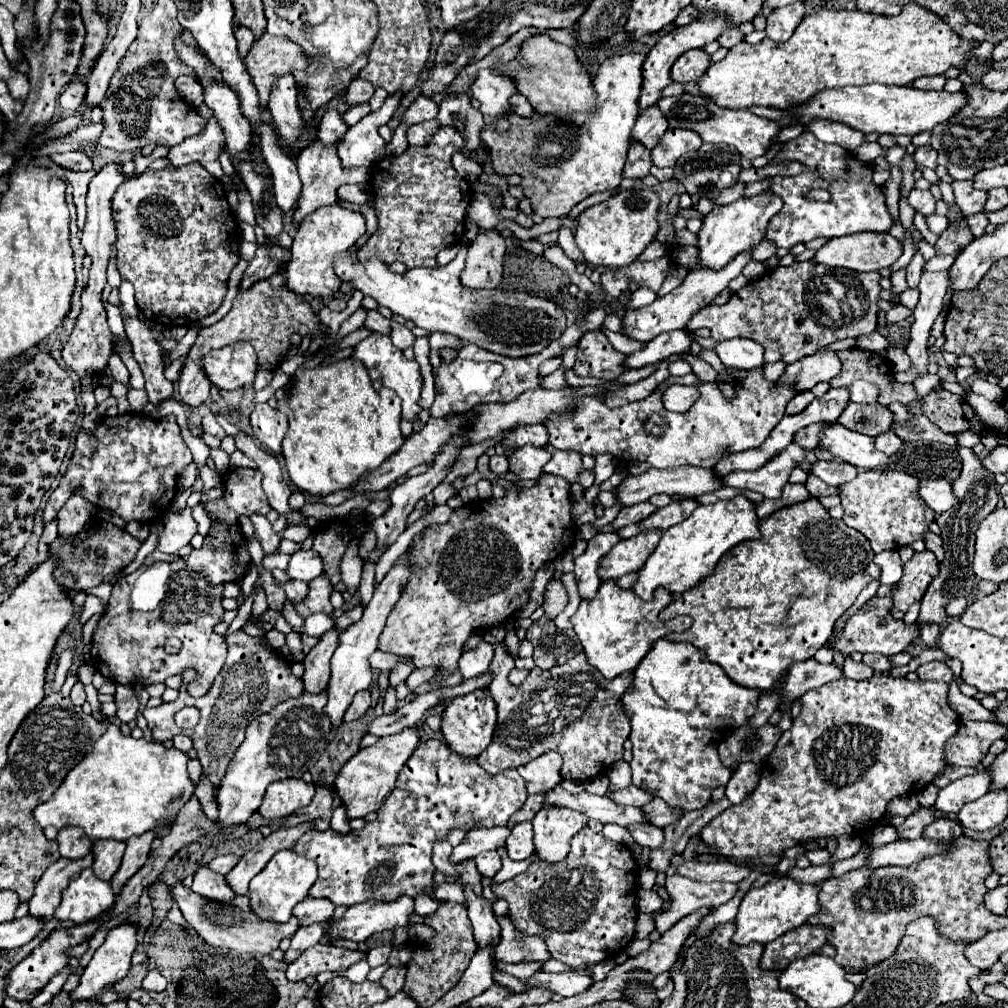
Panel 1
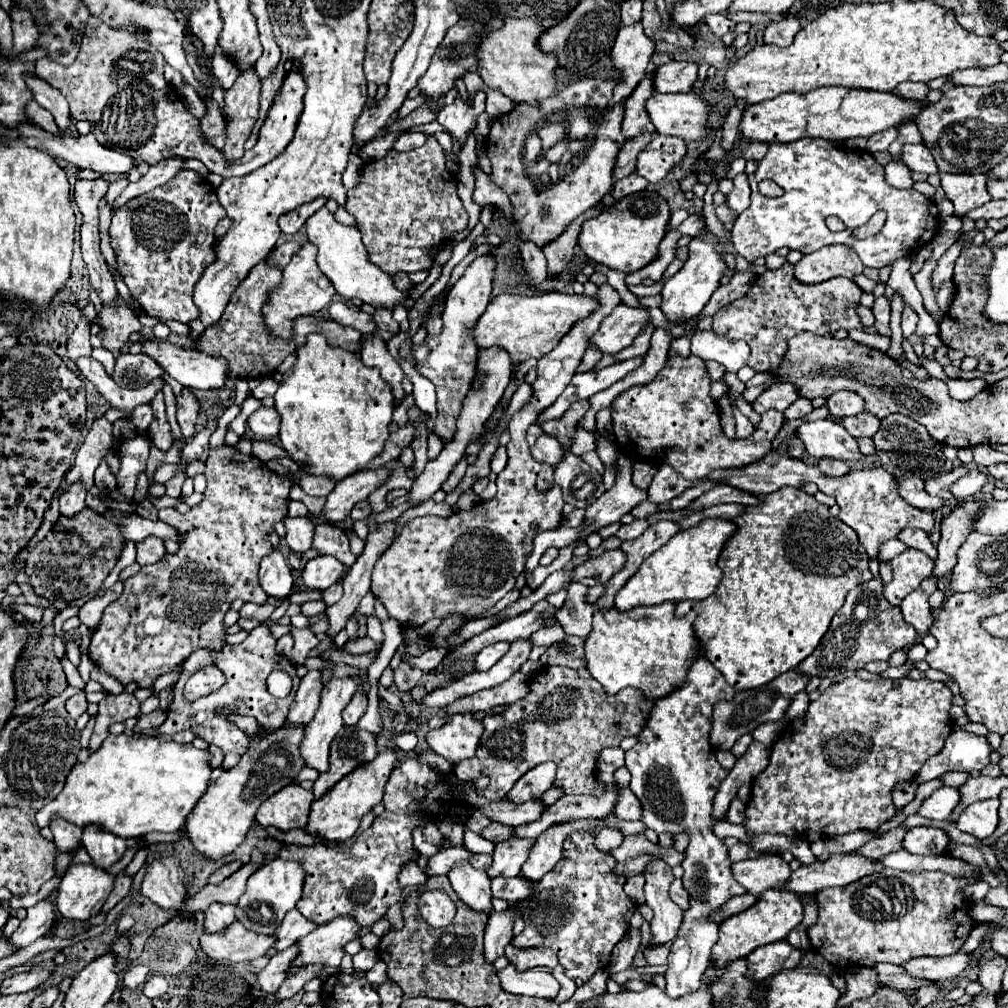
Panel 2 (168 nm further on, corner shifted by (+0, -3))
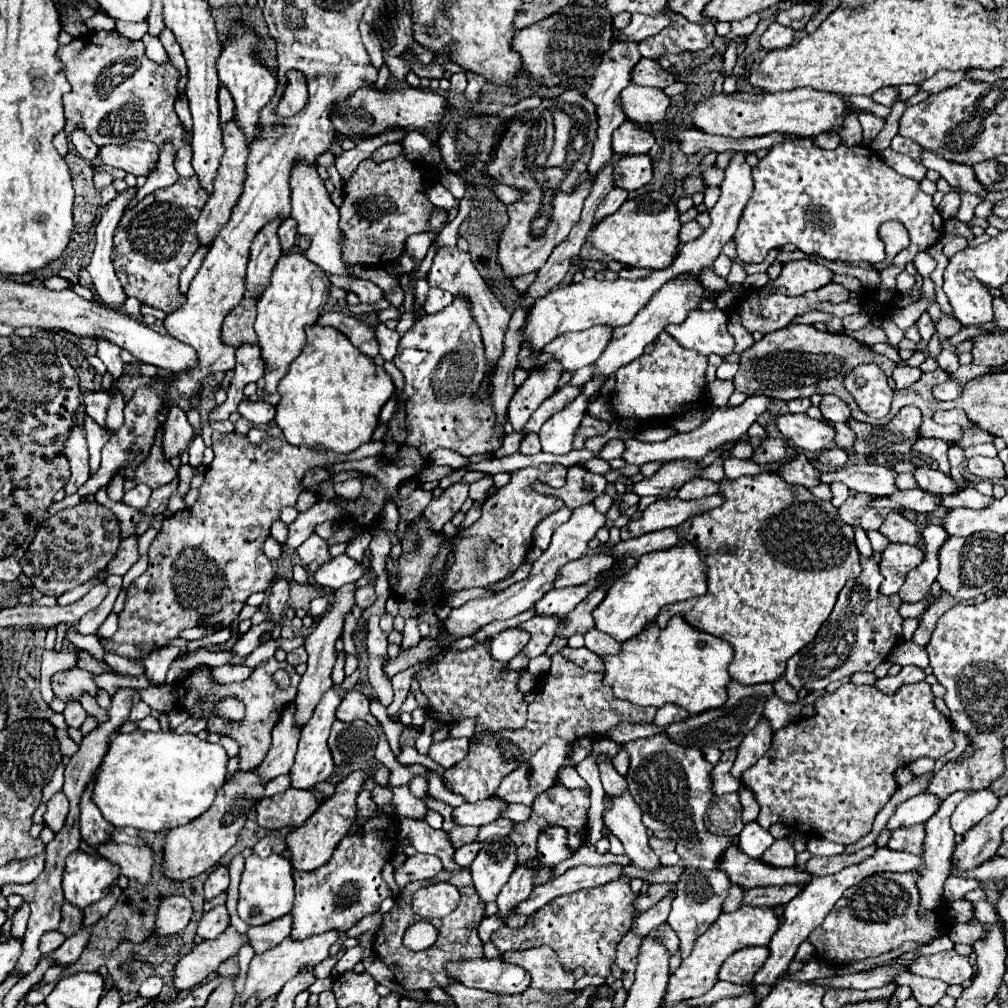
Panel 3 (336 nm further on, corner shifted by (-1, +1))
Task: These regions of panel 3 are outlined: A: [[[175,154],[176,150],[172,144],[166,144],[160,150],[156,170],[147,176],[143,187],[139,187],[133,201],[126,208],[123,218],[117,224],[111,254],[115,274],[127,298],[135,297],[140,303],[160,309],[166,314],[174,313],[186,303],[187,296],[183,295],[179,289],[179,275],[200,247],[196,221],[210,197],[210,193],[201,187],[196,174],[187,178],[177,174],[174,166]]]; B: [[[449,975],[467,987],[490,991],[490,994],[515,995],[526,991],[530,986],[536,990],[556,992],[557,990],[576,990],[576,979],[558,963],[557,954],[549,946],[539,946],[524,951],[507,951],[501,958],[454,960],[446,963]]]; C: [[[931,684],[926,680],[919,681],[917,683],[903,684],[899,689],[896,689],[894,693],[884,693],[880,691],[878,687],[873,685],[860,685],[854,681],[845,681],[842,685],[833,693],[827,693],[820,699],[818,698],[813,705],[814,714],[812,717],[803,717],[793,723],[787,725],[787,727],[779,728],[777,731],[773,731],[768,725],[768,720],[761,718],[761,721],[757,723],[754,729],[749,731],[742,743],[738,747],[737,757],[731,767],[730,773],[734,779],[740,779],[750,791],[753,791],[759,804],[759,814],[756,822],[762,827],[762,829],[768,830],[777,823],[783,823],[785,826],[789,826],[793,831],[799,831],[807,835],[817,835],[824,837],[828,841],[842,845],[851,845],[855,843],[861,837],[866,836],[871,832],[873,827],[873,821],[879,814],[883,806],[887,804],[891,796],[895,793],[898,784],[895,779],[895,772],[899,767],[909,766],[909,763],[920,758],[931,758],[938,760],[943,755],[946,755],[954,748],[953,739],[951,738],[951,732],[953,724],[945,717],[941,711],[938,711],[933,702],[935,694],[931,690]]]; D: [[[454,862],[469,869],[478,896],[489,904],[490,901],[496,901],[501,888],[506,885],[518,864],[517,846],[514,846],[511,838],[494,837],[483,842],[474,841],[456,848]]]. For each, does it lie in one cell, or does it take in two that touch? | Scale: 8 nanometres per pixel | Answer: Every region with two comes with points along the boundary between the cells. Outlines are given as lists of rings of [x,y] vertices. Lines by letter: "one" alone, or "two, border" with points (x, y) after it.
A: two, border (180, 177), (169, 186), (157, 188), (146, 194), (126, 210)
B: two, border (501, 958), (521, 966), (529, 974), (530, 985)
C: two, border (774, 732), (771, 735), (772, 738), (767, 750), (741, 775), (740, 779)
D: two, border (483, 842), (476, 855), (469, 867)

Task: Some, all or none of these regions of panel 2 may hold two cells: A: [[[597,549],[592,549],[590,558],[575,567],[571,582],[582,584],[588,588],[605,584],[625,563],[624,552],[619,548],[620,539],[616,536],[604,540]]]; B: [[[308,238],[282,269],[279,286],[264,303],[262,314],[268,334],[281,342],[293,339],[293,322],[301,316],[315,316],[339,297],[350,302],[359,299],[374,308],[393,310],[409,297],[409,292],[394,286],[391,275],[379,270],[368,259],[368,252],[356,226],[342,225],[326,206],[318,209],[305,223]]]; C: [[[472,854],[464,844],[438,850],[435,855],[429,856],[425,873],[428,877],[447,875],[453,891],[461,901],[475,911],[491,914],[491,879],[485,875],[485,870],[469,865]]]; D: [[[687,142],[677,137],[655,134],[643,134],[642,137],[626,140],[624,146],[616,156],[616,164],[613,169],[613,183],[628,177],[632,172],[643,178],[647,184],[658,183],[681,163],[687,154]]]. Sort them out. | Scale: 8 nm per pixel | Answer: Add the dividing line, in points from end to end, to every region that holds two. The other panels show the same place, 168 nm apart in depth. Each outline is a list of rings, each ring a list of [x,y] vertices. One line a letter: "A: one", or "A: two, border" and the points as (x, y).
A: two, border (618, 548), (607, 549), (598, 555), (590, 557)
B: two, border (307, 239), (316, 248), (317, 267), (331, 283), (337, 296)
C: two, border (468, 862), (457, 861), (448, 870), (447, 874)
D: two, border (653, 134), (636, 156), (634, 171)

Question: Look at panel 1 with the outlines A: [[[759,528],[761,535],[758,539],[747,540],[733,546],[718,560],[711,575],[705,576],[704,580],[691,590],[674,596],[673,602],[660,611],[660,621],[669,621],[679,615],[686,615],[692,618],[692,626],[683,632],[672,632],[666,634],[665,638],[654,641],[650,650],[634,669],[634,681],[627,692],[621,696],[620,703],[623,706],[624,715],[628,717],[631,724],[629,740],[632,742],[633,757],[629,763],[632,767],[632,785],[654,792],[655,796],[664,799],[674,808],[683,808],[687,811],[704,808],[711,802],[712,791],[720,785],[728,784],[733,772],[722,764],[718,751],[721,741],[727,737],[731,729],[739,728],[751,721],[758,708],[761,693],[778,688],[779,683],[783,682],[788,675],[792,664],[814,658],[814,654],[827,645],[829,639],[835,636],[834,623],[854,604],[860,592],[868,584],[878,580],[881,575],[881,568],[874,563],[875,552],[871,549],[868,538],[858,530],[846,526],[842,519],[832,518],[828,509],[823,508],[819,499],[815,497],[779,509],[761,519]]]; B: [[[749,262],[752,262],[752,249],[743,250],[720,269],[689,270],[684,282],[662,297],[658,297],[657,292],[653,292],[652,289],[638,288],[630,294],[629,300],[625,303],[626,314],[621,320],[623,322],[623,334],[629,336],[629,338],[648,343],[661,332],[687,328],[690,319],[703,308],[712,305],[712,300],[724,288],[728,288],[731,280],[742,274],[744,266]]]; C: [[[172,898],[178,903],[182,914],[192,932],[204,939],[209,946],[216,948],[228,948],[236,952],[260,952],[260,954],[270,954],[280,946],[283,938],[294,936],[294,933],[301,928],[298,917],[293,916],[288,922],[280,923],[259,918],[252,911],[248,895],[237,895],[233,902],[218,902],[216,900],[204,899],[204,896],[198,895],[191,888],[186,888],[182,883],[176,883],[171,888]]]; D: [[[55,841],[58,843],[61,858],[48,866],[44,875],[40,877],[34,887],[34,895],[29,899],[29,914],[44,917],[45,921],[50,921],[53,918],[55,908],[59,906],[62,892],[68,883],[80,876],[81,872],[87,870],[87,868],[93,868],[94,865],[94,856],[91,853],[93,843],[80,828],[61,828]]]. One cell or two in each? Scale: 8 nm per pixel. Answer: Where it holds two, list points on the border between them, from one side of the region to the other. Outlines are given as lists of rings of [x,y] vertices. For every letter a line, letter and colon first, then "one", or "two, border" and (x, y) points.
A: two, border (664, 639), (688, 641), (702, 650), (708, 659), (717, 663), (732, 680), (761, 692)
B: two, border (657, 296), (647, 305), (626, 309)
C: one
D: two, border (91, 853), (74, 859), (61, 857)

